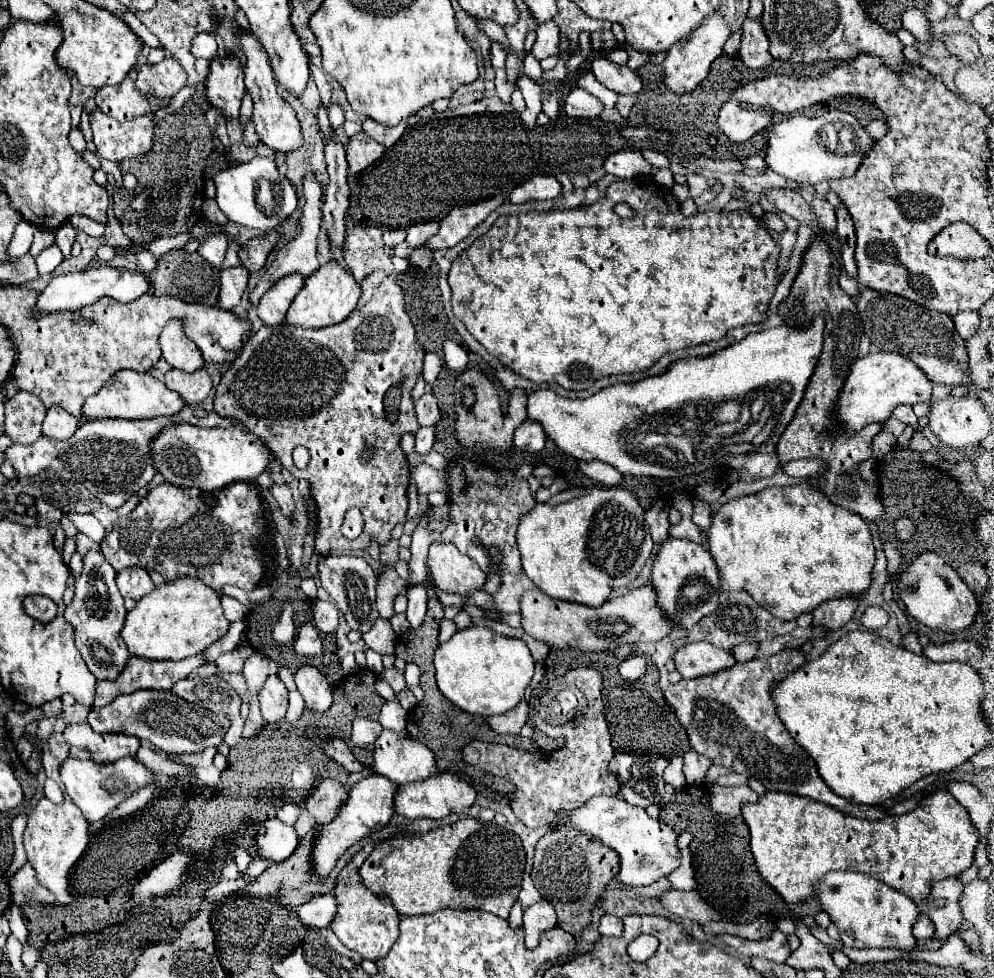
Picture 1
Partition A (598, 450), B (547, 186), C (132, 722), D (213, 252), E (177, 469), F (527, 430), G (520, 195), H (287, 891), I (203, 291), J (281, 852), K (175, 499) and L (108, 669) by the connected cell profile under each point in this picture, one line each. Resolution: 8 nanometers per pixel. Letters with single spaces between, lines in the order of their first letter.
A
B G
C
D
E
F
H
I
J
K
L

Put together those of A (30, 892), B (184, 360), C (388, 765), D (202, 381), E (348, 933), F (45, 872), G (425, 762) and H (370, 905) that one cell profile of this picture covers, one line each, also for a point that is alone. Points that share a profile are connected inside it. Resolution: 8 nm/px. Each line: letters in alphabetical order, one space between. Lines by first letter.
A
B
C G
D
E H
F

